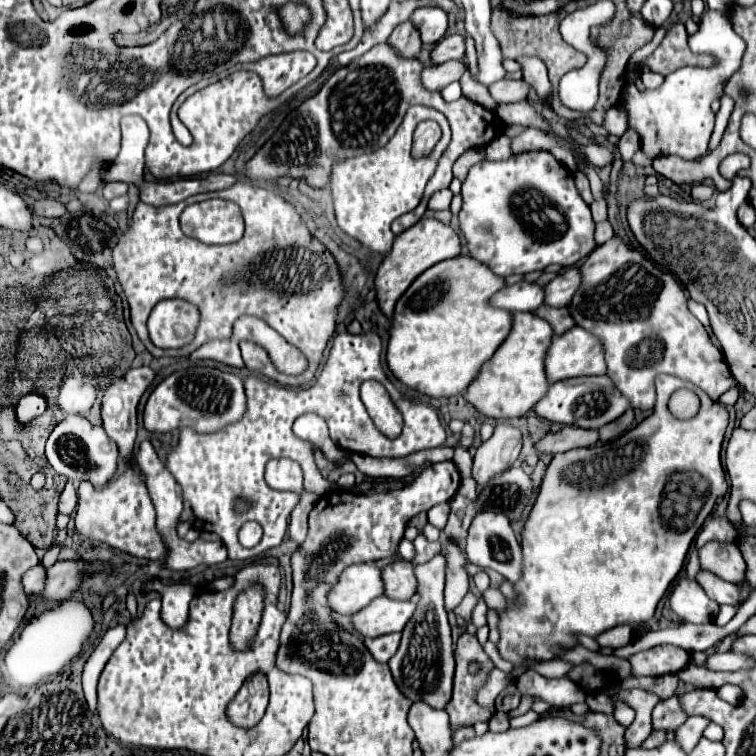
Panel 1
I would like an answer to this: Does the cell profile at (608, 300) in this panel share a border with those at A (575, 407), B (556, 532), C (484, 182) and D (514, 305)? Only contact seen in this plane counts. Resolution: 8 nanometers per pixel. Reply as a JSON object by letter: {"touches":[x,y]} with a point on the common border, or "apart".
{"A":{"touches":[618,390]},"B":{"touches":[682,379]},"C":{"touches":[590,252]},"D":"apart"}

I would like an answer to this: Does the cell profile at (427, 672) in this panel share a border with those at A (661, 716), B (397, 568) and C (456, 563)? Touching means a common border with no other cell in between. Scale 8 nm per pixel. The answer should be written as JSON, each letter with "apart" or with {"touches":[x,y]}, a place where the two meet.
{"A":"apart","B":{"touches":[415,579]},"C":{"touches":[444,582]}}

